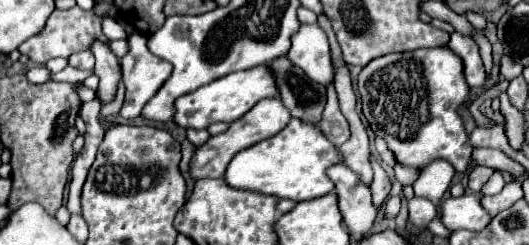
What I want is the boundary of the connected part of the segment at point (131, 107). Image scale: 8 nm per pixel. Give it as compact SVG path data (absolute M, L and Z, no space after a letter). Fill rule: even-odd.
M132 32L128 38L130 52L120 60L126 98L120 110L124 120L134 120L140 116L144 104L158 92L158 88L168 80L172 66L166 60L152 56L146 46L146 36L142 32Z

